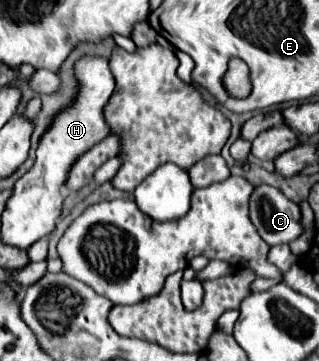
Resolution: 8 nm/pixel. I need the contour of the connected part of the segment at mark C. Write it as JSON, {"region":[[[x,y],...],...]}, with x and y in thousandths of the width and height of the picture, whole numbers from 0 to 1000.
{"region":[[[818,510],[787,543],[781,598],[812,643],[812,654],[843,676],[906,676],[950,648],[944,576],[900,554],[881,526]]]}

